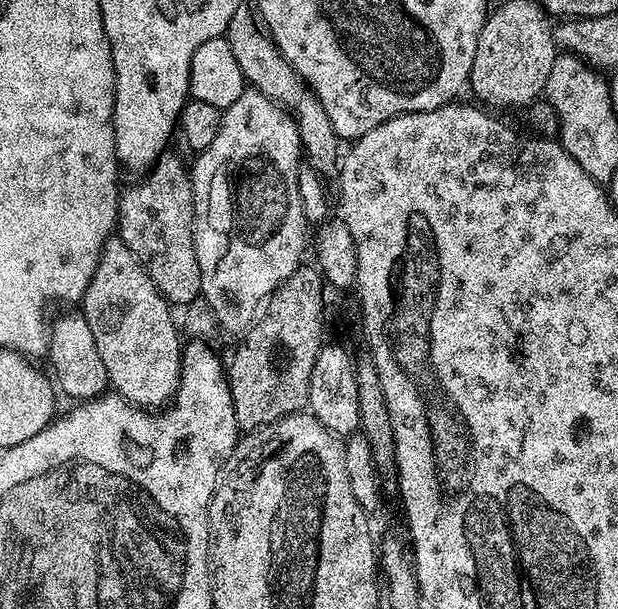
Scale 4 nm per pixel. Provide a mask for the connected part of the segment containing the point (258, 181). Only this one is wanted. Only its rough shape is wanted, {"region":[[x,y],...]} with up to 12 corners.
{"region":[[247,88],[192,160],[201,298],[242,334],[303,263],[296,121]]}

